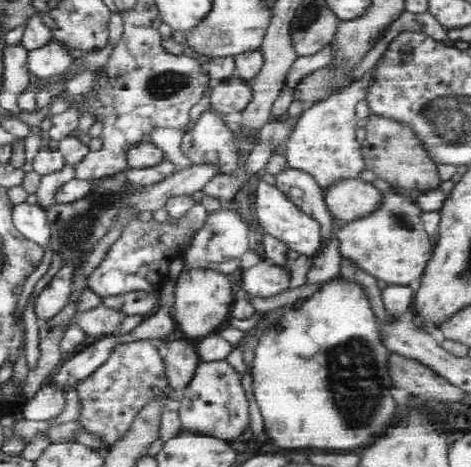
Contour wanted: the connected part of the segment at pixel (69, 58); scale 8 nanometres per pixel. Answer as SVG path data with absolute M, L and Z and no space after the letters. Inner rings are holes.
M52 41L45 47L31 50L28 53L30 73L39 78L40 82L46 80L47 77L61 75L75 61L75 57L69 54L70 49L57 41Z

